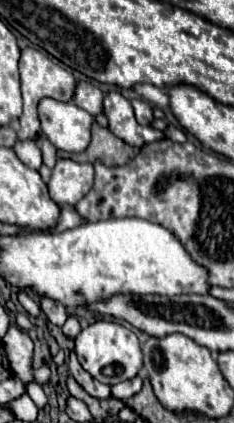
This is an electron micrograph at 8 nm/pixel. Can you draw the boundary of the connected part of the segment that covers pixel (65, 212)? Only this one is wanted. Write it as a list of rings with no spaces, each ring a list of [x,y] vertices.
[[[65,206],[61,208],[61,218],[57,222],[55,228],[51,230],[45,230],[45,232],[63,232],[63,230],[69,230],[69,228],[75,228],[75,226],[81,226],[85,220],[75,212],[73,206]]]

